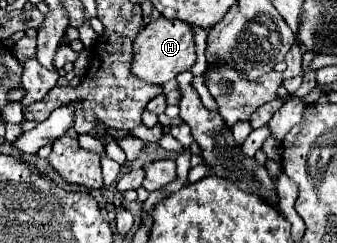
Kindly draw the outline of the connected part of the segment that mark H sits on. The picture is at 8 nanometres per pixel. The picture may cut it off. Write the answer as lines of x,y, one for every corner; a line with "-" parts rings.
159,18
155,22
149,22
137,36
135,44
133,44
133,52
135,52
135,64
133,70
135,76
139,76
141,80
149,82
149,84
165,84
173,78
177,78
177,74
191,70
191,66
197,60
195,54
195,40
193,40
193,26
181,20
169,20
169,18

